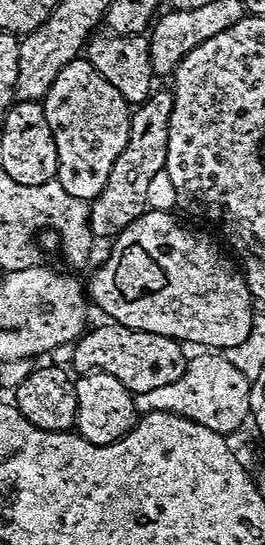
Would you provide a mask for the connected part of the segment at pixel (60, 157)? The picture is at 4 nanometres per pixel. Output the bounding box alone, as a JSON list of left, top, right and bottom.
[41,56,132,199]

